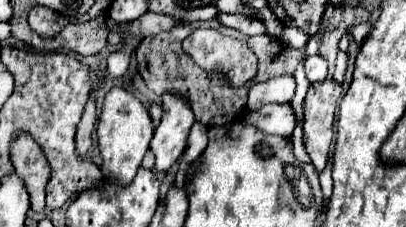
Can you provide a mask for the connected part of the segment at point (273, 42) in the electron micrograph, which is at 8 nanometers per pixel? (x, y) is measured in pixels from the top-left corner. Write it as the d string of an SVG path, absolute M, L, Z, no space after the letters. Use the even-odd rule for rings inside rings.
M267 35L251 39L251 45L259 57L259 81L267 81L279 75L293 75L297 63L305 59L303 49L283 47L277 39Z

